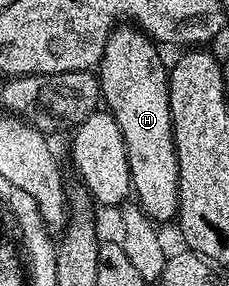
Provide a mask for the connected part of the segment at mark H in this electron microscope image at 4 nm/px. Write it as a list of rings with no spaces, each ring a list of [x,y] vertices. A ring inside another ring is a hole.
[[[136,25],[114,27],[105,42],[99,64],[101,97],[123,133],[127,149],[131,191],[142,211],[158,224],[177,219],[179,161],[173,143],[173,122],[169,104],[169,73],[161,60],[158,44]]]

